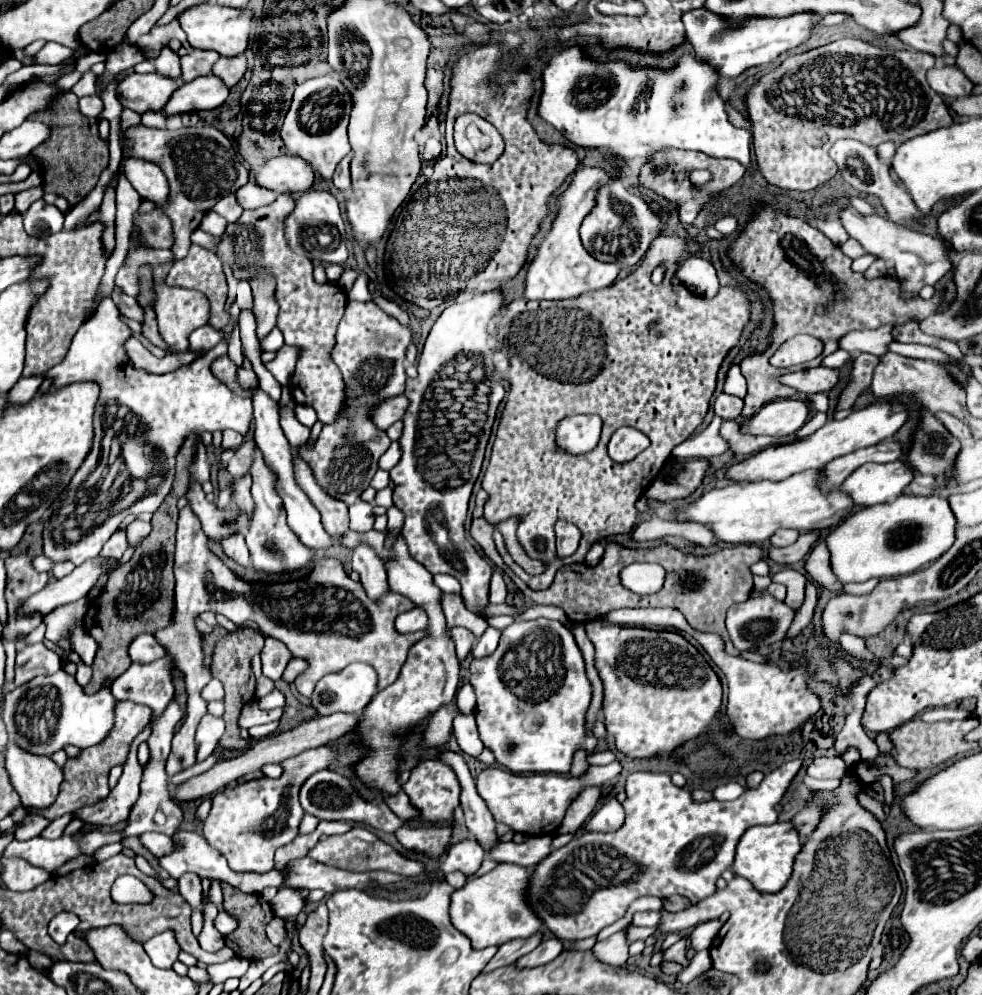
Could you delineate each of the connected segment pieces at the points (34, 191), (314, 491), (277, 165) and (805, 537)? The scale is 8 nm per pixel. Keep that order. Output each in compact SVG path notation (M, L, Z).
M39 186L39 188L29 188L29 190L25 190L25 192L19 192L19 194L15 194L15 208L17 208L17 212L19 214L23 214L35 200L39 200L43 196L43 186Z
M293 458L295 462L295 476L297 484L303 488L303 492L311 498L315 508L321 512L321 522L325 532L333 538L339 540L345 532L349 532L349 512L347 506L341 500L333 500L325 490L313 480L313 472L309 472L309 466L301 458Z
M289 154L267 160L257 172L257 184L265 184L265 188L273 188L281 194L305 192L313 186L313 180L313 168L303 158Z
M807 532L807 534L801 534L799 540L791 546L785 546L785 548L769 548L769 558L775 560L777 564L795 564L799 560L803 560L809 550L815 546L815 542L819 540L819 532Z

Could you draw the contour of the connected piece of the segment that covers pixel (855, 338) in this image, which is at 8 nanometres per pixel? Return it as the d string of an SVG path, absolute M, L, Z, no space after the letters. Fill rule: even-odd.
M881 326L877 330L861 330L861 332L849 332L841 338L839 348L855 354L855 352L867 352L873 356L883 356L889 350L889 344L893 342L891 326Z

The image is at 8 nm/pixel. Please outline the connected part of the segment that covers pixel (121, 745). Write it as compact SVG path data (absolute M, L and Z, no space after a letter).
M115 701L115 728L109 734L109 740L105 740L105 744L93 746L83 750L83 754L79 758L69 758L63 774L65 774L65 784L61 790L61 796L57 796L57 800L53 802L53 808L47 808L43 812L45 818L55 820L59 816L63 816L65 812L73 812L79 810L83 806L95 804L103 798L107 798L109 794L109 786L107 786L107 778L109 778L109 770L117 764L125 764L131 742L135 740L135 736L141 732L141 728L145 728L151 720L151 708L147 706L135 704L131 701Z

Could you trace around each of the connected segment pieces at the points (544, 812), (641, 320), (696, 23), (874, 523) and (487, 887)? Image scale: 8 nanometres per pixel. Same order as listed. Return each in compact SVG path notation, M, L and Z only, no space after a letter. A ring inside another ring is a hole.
M619 762L607 766L591 766L583 778L563 778L557 774L511 774L503 768L487 768L477 776L477 790L497 822L507 824L513 832L543 836L557 832L569 804L585 786L603 786L617 778L619 772Z
M659 236L651 242L641 266L613 286L587 292L577 300L539 300L539 308L509 312L513 314L509 328L511 370L507 376L511 390L499 420L491 460L483 476L483 490L487 490L491 496L485 504L485 520L499 524L511 516L521 518L517 538L531 558L539 558L549 564L547 572L539 576L527 574L513 562L505 548L503 536L497 530L493 538L505 564L533 590L547 588L561 566L583 562L585 552L593 542L631 532L637 520L635 502L645 492L643 484L647 476L649 486L657 478L657 472L661 472L667 464L671 450L689 438L689 432L703 422L705 412L709 410L709 400L717 388L717 372L729 350L739 342L743 328L751 318L751 302L741 288L731 286L721 288L715 298L703 298L687 290L685 284L677 280L675 272L679 262L691 256L693 254L689 252L685 238ZM659 262L667 264L667 276L659 286L655 286L651 282L651 272ZM575 414L597 414L605 422L605 432L601 432L601 440L595 450L579 456L571 456L565 450L559 450L555 444L557 424ZM621 426L633 426L651 440L651 446L629 462L615 462L607 454L607 442ZM557 520L567 520L581 530L581 542L573 556L559 560L555 556L555 548L545 548L543 552L537 548L527 548L527 544L537 542L537 538L543 538L549 546L549 534L553 532Z
M703 8L701 10L691 10L691 16L685 20L691 26L685 26L685 32L687 32L687 38L689 38L691 46L695 50L701 50L701 52L695 52L697 58L701 62L709 64L709 66L715 66L715 70L721 78L737 78L747 68L761 66L761 64L771 64L781 54L785 54L785 52L789 52L797 46L807 44L807 40L811 38L811 34L815 30L815 24L819 22L819 14L815 14L815 12L799 12L799 14L791 14L791 16L783 16L783 18L749 16L741 22L737 22L735 28L727 26L727 44L723 42L723 44L715 44L715 46L707 48L707 44L709 44L707 40L713 38L713 34L701 32L701 28L705 26L705 20L703 20L705 16L707 16L707 12Z
M903 494L893 502L861 508L827 536L831 568L841 584L917 572L953 546L955 524L949 500L941 496Z
M499 864L493 872L467 882L451 894L451 920L457 930L471 938L473 948L501 946L515 938L529 938L543 922L529 906L531 870L517 864Z

